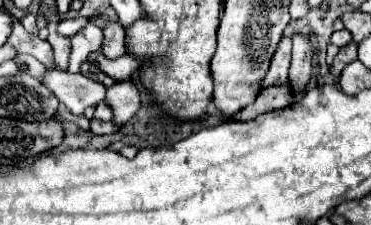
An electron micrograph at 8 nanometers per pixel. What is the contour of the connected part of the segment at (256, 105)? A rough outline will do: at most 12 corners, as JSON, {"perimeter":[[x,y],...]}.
{"perimeter":[[271,86],[231,120],[247,122],[281,110],[291,102],[291,88]]}

